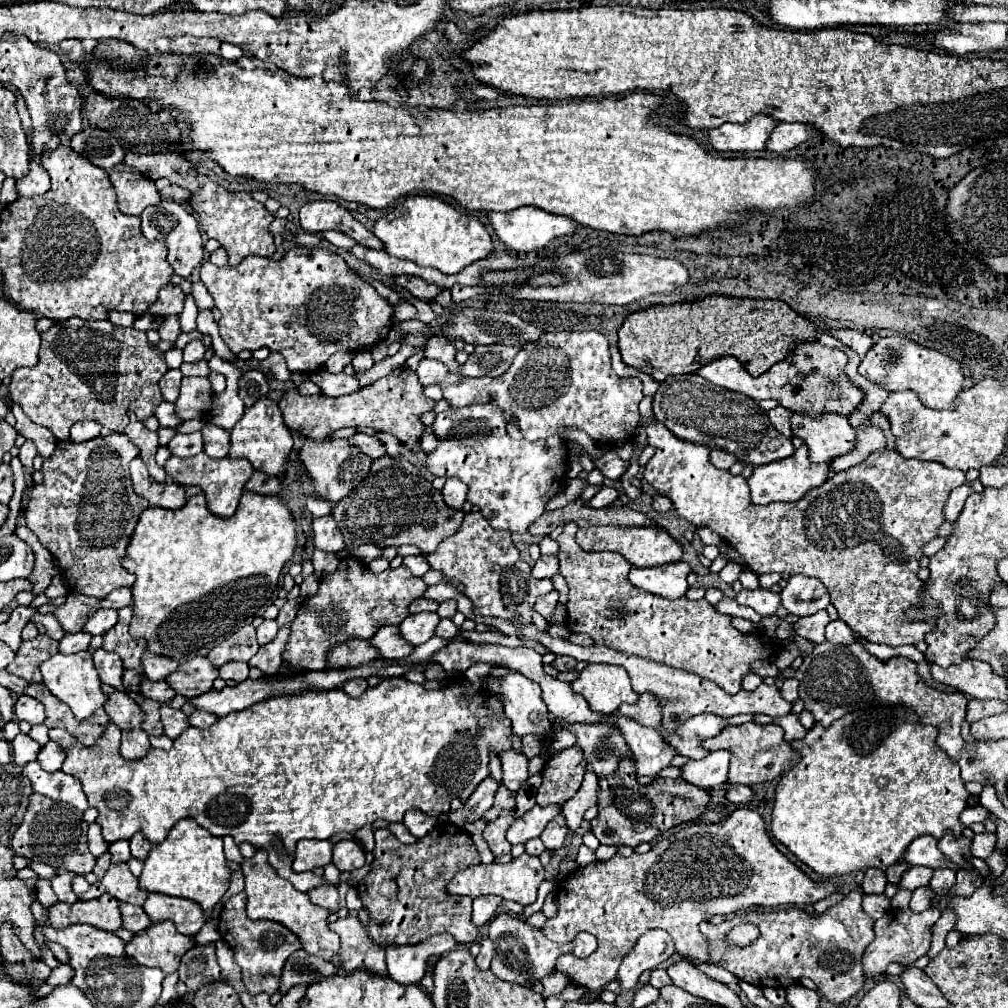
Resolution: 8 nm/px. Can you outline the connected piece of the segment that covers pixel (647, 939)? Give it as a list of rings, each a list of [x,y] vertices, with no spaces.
[[[653,929],[645,933],[621,963],[621,969],[617,973],[617,979],[621,983],[621,993],[637,987],[637,981],[643,971],[655,969],[657,965],[667,961],[673,953],[675,945],[667,931]]]

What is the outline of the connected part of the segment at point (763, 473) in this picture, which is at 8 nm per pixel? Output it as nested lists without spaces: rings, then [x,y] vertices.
[[[801,445],[791,457],[755,467],[753,475],[747,479],[751,489],[751,501],[755,505],[769,505],[773,501],[799,501],[811,487],[819,487],[829,475],[829,463],[811,463],[807,457],[807,447]]]

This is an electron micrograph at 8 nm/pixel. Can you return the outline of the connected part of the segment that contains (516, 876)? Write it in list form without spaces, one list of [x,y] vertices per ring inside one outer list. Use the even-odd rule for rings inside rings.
[[[523,853],[521,857],[513,859],[507,865],[491,863],[491,865],[475,865],[465,871],[459,871],[447,887],[451,895],[467,895],[471,899],[481,897],[481,895],[497,895],[501,899],[515,901],[519,905],[531,905],[537,899],[537,887],[543,879],[545,879],[545,873],[543,873],[543,865],[539,857],[531,857]]]

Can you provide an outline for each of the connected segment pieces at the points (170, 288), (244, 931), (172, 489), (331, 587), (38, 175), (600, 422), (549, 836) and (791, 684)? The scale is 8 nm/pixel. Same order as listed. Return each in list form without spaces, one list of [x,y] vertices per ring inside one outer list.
[[[167,285],[159,291],[159,299],[153,307],[149,307],[147,313],[157,315],[157,317],[169,317],[169,315],[179,315],[183,309],[185,293],[177,285]]]
[[[237,893],[225,901],[221,915],[219,915],[219,933],[221,933],[223,941],[231,947],[235,963],[241,967],[241,981],[245,985],[243,989],[253,995],[257,995],[257,993],[273,995],[279,989],[281,969],[283,969],[287,957],[293,951],[301,949],[301,943],[287,927],[283,927],[275,921],[249,919],[245,913],[245,903],[247,903],[245,893]]]
[[[141,457],[133,459],[129,463],[131,471],[131,483],[137,495],[147,499],[153,507],[163,507],[163,509],[179,509],[185,505],[185,489],[177,483],[157,483],[149,477],[149,471]]]
[[[343,557],[339,567],[325,575],[319,583],[317,595],[311,599],[305,599],[299,607],[297,617],[291,623],[291,635],[287,639],[287,645],[283,649],[283,661],[287,665],[297,665],[297,669],[325,669],[327,667],[327,655],[329,649],[337,643],[345,643],[351,639],[369,639],[373,633],[377,633],[377,627],[381,625],[399,625],[409,615],[409,605],[423,597],[427,589],[427,583],[419,577],[413,577],[407,567],[387,569],[383,573],[371,573],[365,563],[361,563],[355,557]]]
[[[31,161],[31,171],[27,177],[17,181],[17,189],[19,189],[19,195],[23,195],[23,197],[35,197],[35,195],[47,193],[49,191],[49,173],[37,161]]]
[[[597,331],[543,333],[537,341],[525,343],[509,371],[497,379],[463,377],[449,371],[441,361],[427,357],[419,363],[417,375],[421,385],[439,385],[449,407],[495,403],[505,413],[505,423],[515,419],[523,437],[529,441],[577,427],[601,445],[617,445],[631,441],[639,425],[637,407],[643,399],[643,383],[635,377],[617,377],[611,369],[609,343]]]
[[[559,813],[559,815],[545,827],[545,831],[543,831],[543,835],[541,835],[541,841],[545,843],[545,847],[547,847],[549,851],[553,851],[553,849],[559,849],[559,847],[563,845],[565,835],[567,835],[565,817],[563,817],[563,813]]]
[[[785,679],[783,681],[783,685],[781,685],[781,695],[783,695],[783,699],[787,699],[787,701],[797,701],[797,687],[799,687],[799,683],[797,683],[797,679]]]

